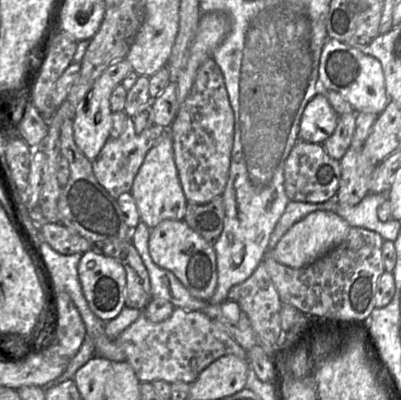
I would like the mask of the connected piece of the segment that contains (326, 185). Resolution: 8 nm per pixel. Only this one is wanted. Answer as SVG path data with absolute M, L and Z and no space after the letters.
M299 140L291 149L284 164L284 189L289 201L323 203L334 199L340 180L340 162L332 159L322 144Z

